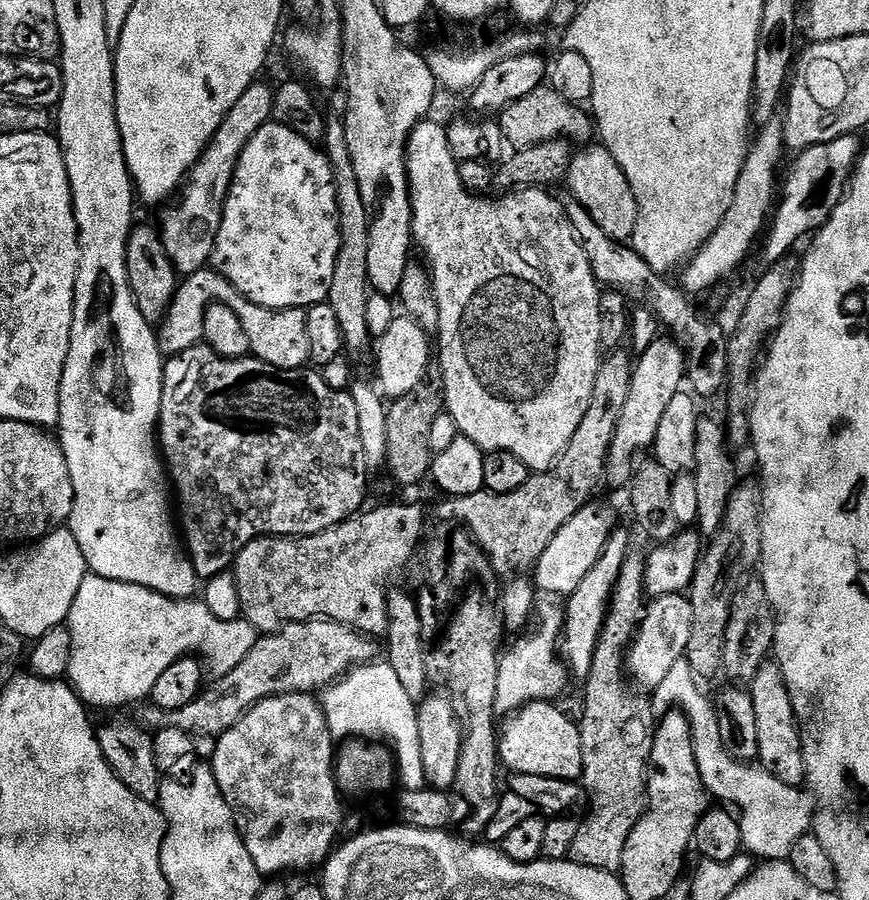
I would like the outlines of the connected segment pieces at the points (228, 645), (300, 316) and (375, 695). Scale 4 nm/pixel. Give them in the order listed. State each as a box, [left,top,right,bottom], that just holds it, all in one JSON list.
[[66,574,258,709],[158,266,311,370],[322,662,425,792]]

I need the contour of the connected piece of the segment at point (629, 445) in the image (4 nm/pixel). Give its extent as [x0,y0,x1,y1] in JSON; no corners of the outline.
[606,339,688,485]

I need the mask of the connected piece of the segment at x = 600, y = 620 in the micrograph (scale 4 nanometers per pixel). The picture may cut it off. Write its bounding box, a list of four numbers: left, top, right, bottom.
[558,531,632,678]

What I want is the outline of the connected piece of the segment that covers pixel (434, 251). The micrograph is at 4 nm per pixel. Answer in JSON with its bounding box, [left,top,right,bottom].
[408,118,602,473]

